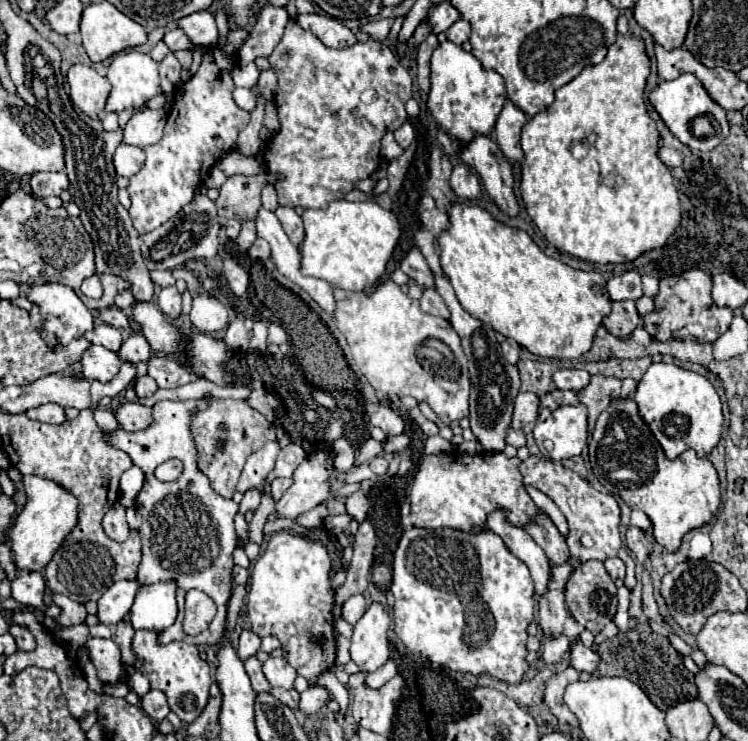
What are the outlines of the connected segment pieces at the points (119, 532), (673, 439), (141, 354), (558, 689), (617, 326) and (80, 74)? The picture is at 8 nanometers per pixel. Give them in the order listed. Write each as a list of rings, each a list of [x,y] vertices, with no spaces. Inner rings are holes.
[[[114,503],[110,507],[110,511],[104,515],[102,527],[104,527],[104,533],[110,539],[114,539],[114,541],[126,541],[130,529],[128,529],[128,523],[126,523],[126,517],[124,517],[124,507],[120,503]]]
[[[652,363],[638,383],[634,401],[668,459],[678,457],[686,449],[694,449],[698,457],[706,457],[720,441],[724,417],[718,393],[706,377],[694,371],[686,371],[674,363]]]
[[[134,333],[128,337],[128,341],[122,343],[118,357],[120,357],[120,361],[130,361],[132,365],[136,365],[140,361],[148,361],[152,357],[152,353],[150,353],[148,341],[140,333]]]
[[[566,667],[562,673],[552,675],[546,683],[544,683],[544,703],[548,705],[548,709],[554,713],[554,717],[558,721],[566,721],[570,725],[578,725],[576,717],[568,711],[568,707],[562,701],[564,695],[564,687],[572,681],[578,679],[578,671],[574,667]]]
[[[612,301],[612,311],[604,317],[602,323],[612,335],[628,337],[640,323],[640,315],[634,307],[634,301]]]
[[[72,65],[68,69],[68,85],[72,103],[92,119],[100,119],[104,103],[110,93],[110,83],[106,77],[98,75],[92,67]]]

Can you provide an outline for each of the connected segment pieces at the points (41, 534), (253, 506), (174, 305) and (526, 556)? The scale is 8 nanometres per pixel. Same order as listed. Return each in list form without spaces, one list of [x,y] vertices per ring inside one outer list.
[[[22,475],[22,485],[28,495],[28,503],[22,513],[16,517],[14,525],[8,529],[8,539],[14,555],[14,563],[18,571],[44,571],[54,551],[60,547],[64,537],[72,531],[78,519],[78,503],[76,497],[70,495],[64,487],[56,485],[50,479]]]
[[[250,489],[244,493],[244,499],[240,501],[240,513],[246,515],[248,511],[256,511],[260,505],[260,493],[256,489]]]
[[[164,287],[164,289],[160,289],[160,293],[158,293],[158,307],[170,319],[178,319],[180,317],[182,301],[180,301],[180,293],[176,291],[176,287]]]
[[[496,509],[494,513],[490,513],[488,529],[494,531],[496,535],[500,535],[504,539],[506,547],[528,565],[534,585],[536,585],[536,593],[542,595],[546,591],[546,585],[550,579],[550,573],[548,573],[550,559],[546,557],[544,549],[526,533],[524,527],[510,525],[510,521],[506,521],[506,513],[502,513],[502,509]]]

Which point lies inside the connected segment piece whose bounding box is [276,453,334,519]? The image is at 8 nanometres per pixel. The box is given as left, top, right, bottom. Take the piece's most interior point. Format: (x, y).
(311, 487)

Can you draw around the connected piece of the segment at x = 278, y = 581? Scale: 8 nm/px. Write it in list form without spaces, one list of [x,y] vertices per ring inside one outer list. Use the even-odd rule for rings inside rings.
[[[274,533],[266,553],[252,565],[248,591],[248,617],[256,635],[276,635],[288,649],[288,663],[312,685],[316,677],[334,665],[330,555],[320,541],[292,533]]]

